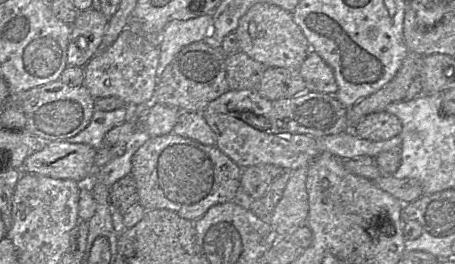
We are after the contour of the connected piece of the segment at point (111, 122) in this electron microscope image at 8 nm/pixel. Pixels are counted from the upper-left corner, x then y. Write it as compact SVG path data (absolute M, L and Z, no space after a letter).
M122 107L113 111L95 111L88 126L79 134L65 141L88 144L98 150L108 131L128 121L130 110L131 108Z

